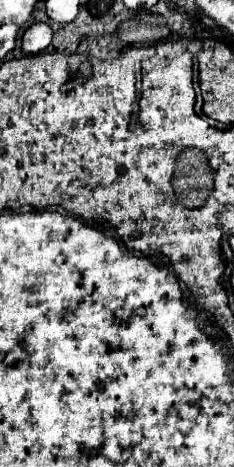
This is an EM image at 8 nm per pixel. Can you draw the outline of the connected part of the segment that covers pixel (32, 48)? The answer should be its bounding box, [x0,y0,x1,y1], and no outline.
[23,23,53,55]

